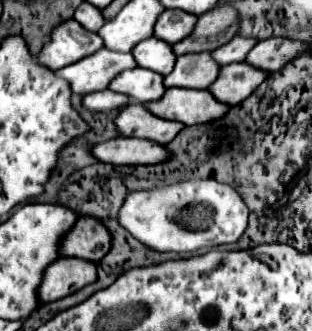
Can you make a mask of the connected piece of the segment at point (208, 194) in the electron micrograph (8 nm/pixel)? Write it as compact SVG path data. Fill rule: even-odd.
M188 180L150 192L128 194L118 220L128 232L158 252L192 252L204 246L236 242L248 226L248 208L240 194L216 180Z

